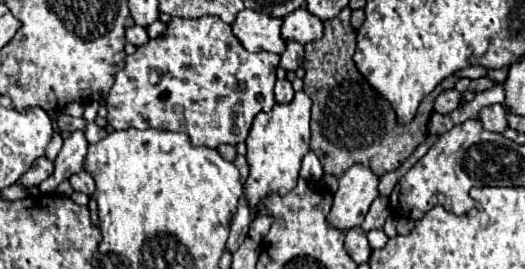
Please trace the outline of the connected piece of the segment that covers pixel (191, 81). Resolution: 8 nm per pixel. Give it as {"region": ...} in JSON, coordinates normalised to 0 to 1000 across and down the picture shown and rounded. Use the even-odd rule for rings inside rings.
{"region":[[[330,63],[310,138],[288,145],[280,167],[261,175],[253,204],[242,204],[238,249],[223,271],[219,309],[200,368],[208,413],[204,450],[223,487],[246,472],[341,487],[360,502],[371,546],[417,546],[421,532],[451,539],[470,517],[486,428],[497,413],[512,413],[524,390],[520,316],[528,242],[531,204],[512,190],[470,190],[440,123],[440,100],[413,63]]]}

